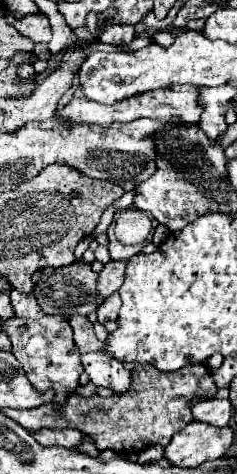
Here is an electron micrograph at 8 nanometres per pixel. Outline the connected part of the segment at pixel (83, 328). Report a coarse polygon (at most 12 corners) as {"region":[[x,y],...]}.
{"region":[[72,315],[74,343],[80,353],[102,349],[92,323]]}

